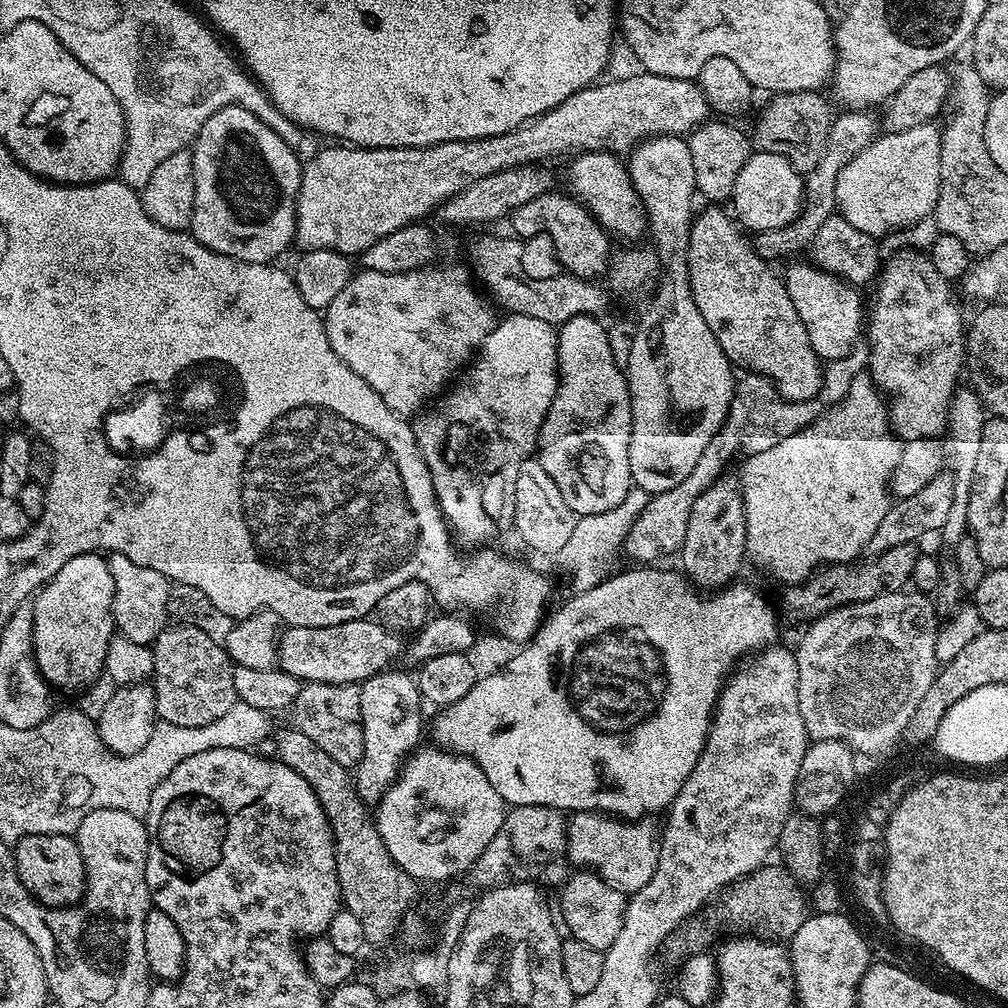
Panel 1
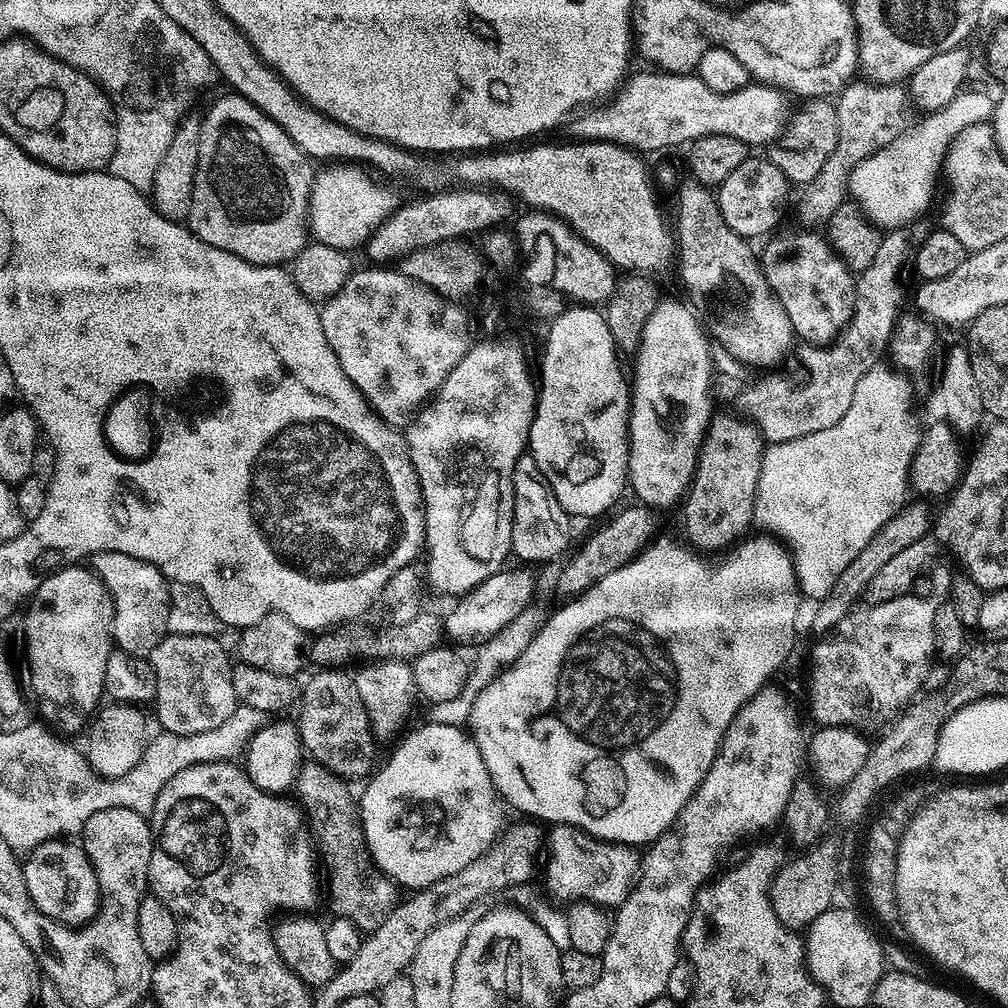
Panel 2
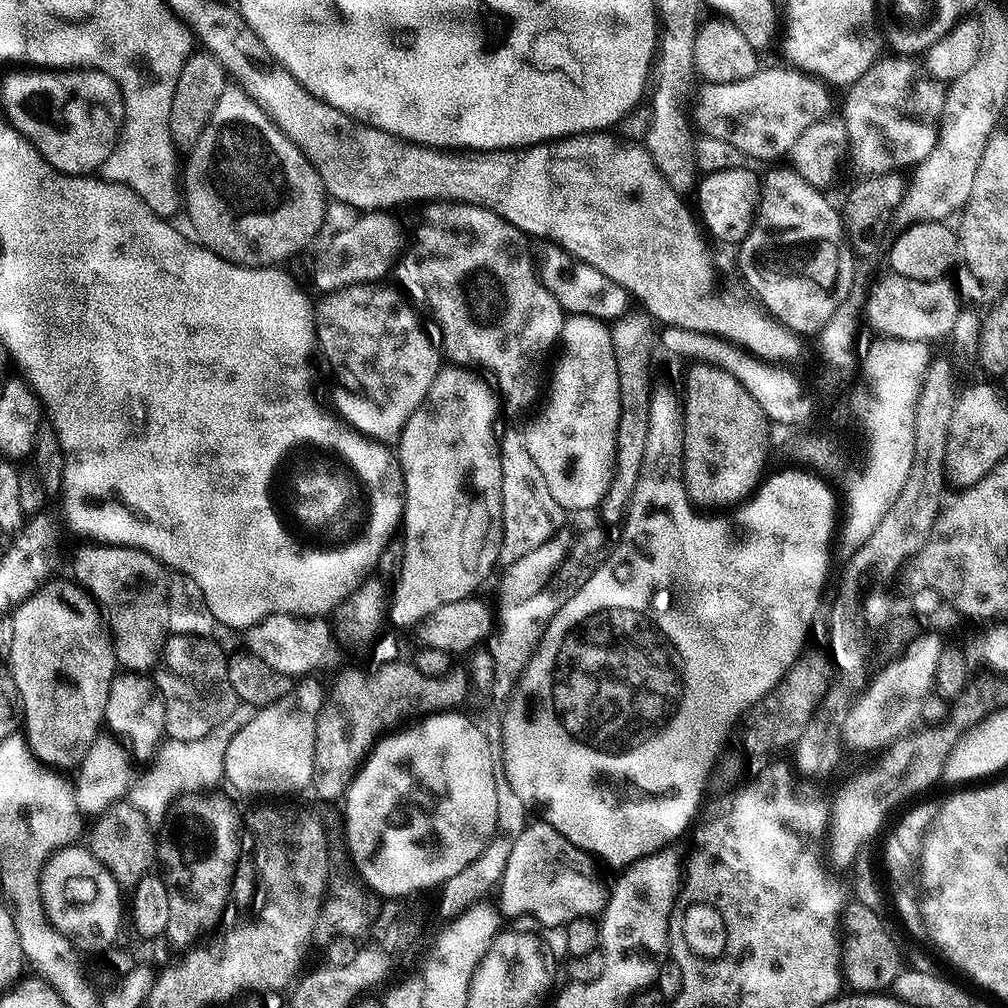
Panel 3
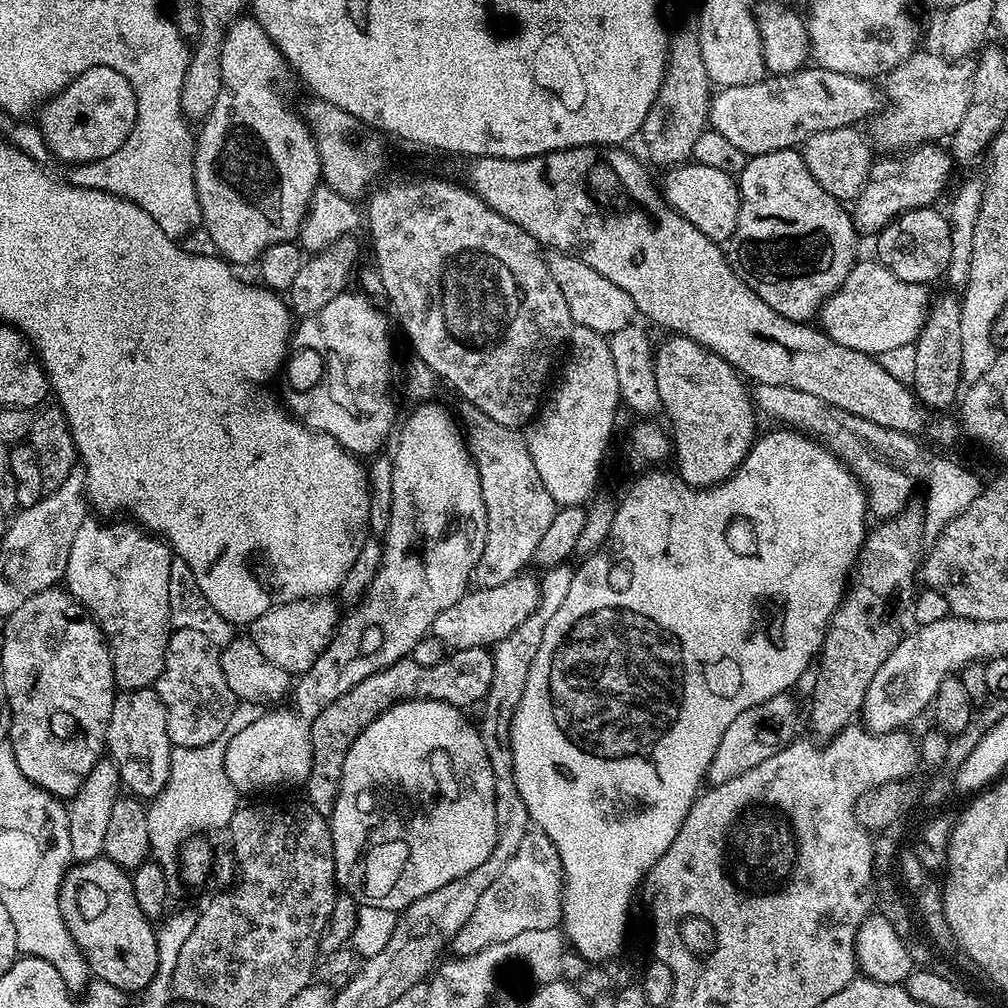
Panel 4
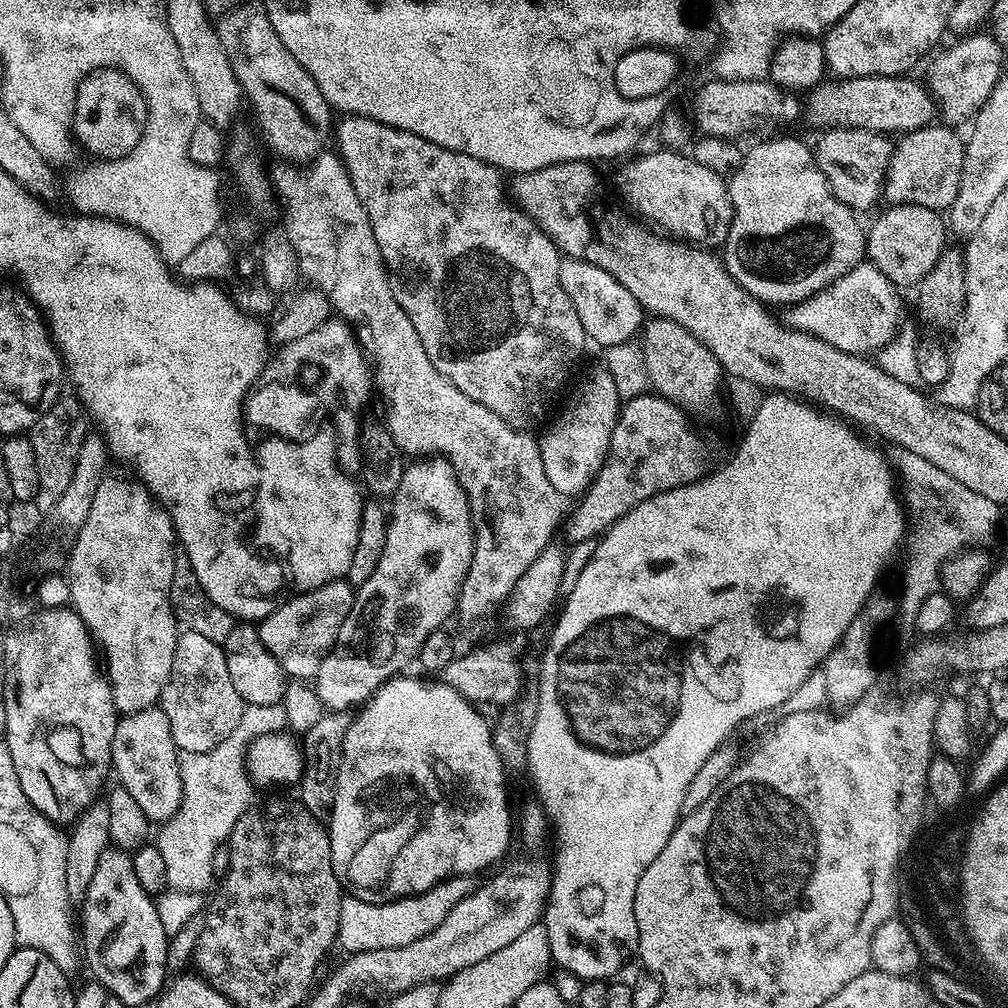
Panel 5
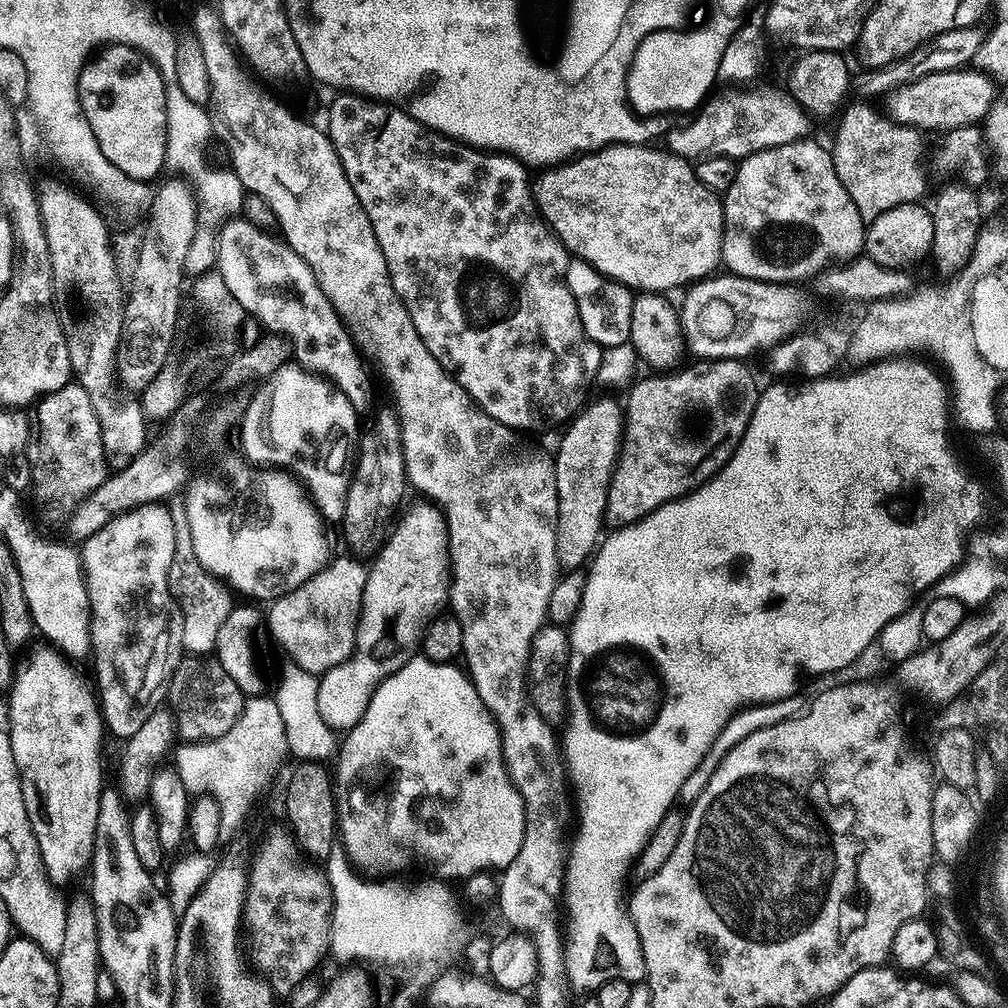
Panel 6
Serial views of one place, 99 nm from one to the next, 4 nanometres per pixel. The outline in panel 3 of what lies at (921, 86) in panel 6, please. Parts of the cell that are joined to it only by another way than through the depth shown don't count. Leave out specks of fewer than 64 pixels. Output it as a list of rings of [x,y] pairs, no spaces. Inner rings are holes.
[[[790,66],[783,67],[761,67],[754,74],[750,74],[750,78],[738,82],[701,83],[701,88],[695,89],[696,105],[693,106],[692,112],[690,108],[690,120],[695,131],[710,138],[718,138],[721,142],[730,142],[730,146],[734,146],[749,161],[787,157],[794,142],[798,142],[798,137],[806,131],[806,126],[829,115],[828,107],[831,106],[832,100],[828,97],[829,89],[823,81]]]

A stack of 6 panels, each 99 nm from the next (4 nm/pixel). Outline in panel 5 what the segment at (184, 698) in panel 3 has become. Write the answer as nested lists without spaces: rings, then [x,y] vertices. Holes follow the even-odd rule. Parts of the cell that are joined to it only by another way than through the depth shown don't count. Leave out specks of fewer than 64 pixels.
[[[181,631],[174,646],[174,666],[170,666],[170,678],[158,701],[169,719],[171,738],[177,751],[206,753],[225,740],[227,734],[238,726],[246,707],[226,667],[223,647],[202,634]]]

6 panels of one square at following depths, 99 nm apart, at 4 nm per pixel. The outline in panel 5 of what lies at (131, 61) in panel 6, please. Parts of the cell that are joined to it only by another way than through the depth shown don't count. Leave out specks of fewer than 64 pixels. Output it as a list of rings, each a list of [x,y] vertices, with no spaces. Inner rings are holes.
[[[100,68],[97,72],[88,75],[78,86],[74,102],[71,133],[75,143],[83,151],[85,148],[86,151],[93,152],[96,158],[116,160],[119,156],[125,156],[128,152],[132,152],[134,146],[138,146],[138,142],[142,138],[144,123],[147,121],[146,102],[138,90],[138,86],[126,73],[120,72],[117,68]]]

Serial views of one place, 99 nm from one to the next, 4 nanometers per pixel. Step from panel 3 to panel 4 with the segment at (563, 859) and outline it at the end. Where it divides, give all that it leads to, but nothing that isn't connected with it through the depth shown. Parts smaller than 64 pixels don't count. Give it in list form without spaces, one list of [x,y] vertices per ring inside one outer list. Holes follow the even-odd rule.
[[[529,830],[498,878],[482,892],[474,912],[453,937],[450,948],[459,956],[468,956],[491,944],[505,944],[526,930],[556,928],[561,923],[560,901],[563,895],[564,867],[554,842],[550,842],[542,831]]]

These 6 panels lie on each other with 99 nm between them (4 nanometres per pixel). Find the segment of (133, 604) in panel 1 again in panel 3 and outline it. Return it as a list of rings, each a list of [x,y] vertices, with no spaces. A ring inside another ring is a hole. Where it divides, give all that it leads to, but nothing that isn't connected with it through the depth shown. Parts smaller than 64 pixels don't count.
[[[95,542],[85,543],[85,548],[80,548],[72,556],[72,572],[75,583],[79,584],[93,600],[100,606],[100,611],[106,621],[106,627],[112,637],[112,649],[116,655],[116,663],[121,669],[130,672],[151,673],[156,665],[160,662],[160,654],[164,650],[164,642],[168,639],[170,633],[168,631],[168,576],[166,569],[159,560],[155,560],[148,552],[142,551],[140,548],[121,548],[118,544],[97,544]]]

